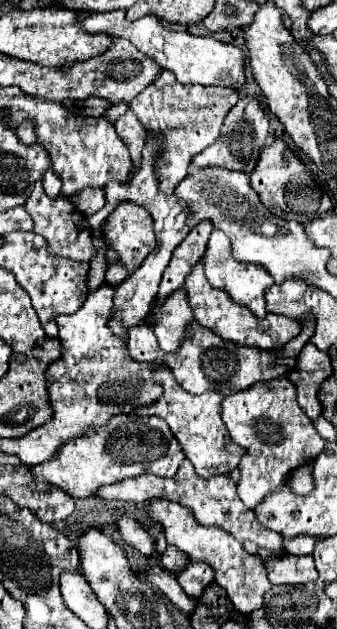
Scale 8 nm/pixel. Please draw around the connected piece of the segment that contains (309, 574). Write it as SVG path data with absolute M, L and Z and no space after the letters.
M282 552L278 558L264 560L272 584L306 584L318 578L312 556L292 556Z

